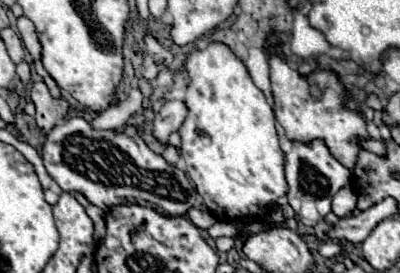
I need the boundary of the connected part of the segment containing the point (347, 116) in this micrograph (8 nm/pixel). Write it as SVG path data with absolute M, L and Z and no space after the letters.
M270 49L270 81L272 81L272 91L274 91L274 115L276 121L282 125L286 137L290 141L300 141L300 143L312 143L314 139L322 139L332 153L336 161L340 161L344 167L352 169L356 159L358 159L358 141L356 137L368 137L366 125L362 111L346 111L342 107L342 95L344 89L338 81L338 77L332 71L318 69L310 75L310 81L318 85L320 99L318 103L310 99L310 89L308 89L308 79L302 77L298 71L290 69L288 63Z

